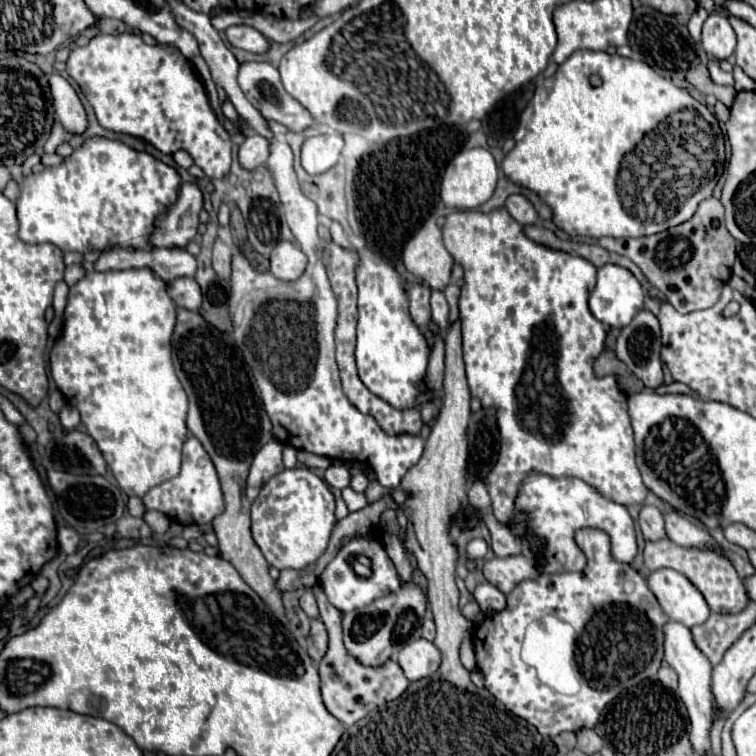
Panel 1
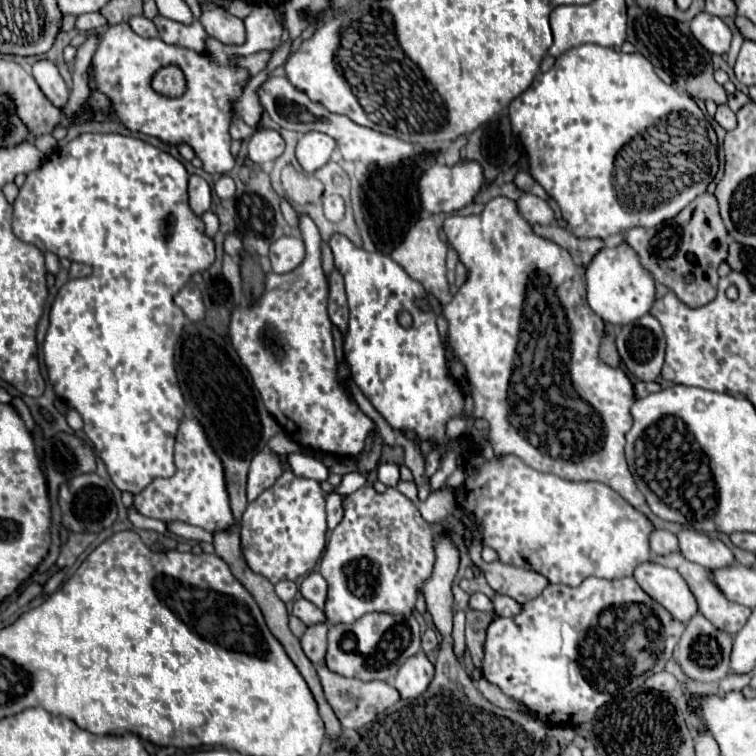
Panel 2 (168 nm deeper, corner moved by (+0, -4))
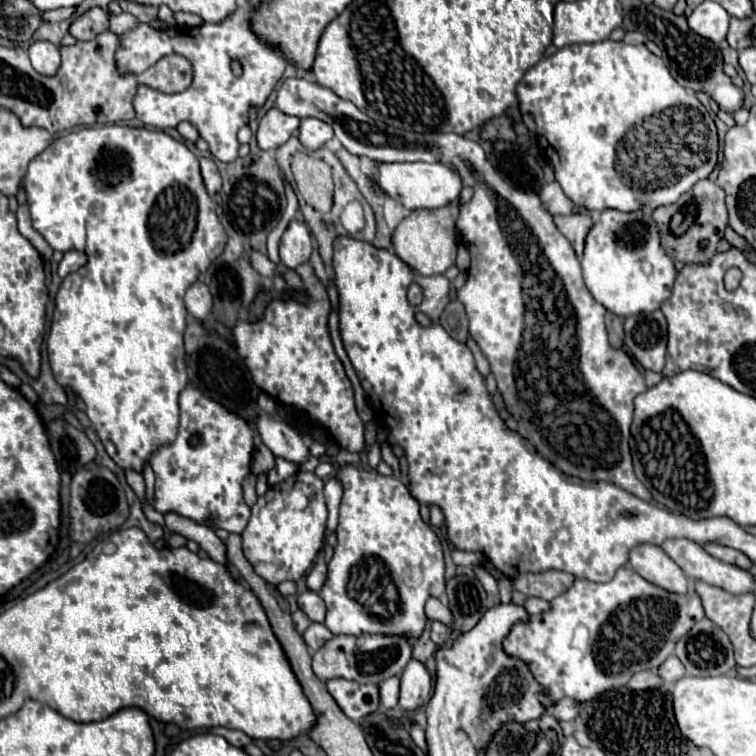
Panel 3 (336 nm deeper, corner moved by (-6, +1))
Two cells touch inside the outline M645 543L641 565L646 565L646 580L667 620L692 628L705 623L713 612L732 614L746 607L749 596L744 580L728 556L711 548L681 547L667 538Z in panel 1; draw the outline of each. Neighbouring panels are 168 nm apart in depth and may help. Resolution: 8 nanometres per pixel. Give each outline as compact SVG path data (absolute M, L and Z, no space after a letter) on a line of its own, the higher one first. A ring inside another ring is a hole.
M664 538L656 541L646 541L644 545L643 561L646 565L646 573L658 571L658 569L674 569L682 573L690 580L690 583L702 593L710 610L714 613L732 614L744 610L749 600L744 580L740 578L737 569L729 560L728 556L721 555L713 549L697 549L697 547L681 547Z
M674 569L651 571L646 573L646 580L667 620L692 628L705 623L713 613L702 593Z

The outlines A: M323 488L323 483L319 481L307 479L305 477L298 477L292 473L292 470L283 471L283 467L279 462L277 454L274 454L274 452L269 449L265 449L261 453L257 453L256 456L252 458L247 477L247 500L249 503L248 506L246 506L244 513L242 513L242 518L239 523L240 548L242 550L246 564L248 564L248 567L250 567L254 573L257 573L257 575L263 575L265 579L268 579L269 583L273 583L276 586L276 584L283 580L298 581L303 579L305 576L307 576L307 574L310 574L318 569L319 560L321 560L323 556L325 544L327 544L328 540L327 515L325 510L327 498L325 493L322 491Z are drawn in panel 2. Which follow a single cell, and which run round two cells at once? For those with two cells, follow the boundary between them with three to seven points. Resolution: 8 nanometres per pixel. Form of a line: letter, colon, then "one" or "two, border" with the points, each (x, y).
A: two, border (283, 471), (270, 486), (249, 502)

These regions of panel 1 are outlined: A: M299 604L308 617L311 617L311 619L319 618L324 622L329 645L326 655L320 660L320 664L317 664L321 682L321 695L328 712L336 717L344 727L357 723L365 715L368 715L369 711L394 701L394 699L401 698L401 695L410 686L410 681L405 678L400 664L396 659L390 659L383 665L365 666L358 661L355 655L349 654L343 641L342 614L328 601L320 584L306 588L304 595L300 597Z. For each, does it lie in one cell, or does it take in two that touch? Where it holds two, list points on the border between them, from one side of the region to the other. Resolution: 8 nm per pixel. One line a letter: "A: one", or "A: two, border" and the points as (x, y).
A: two, border (311, 588), (317, 602), (319, 617)

